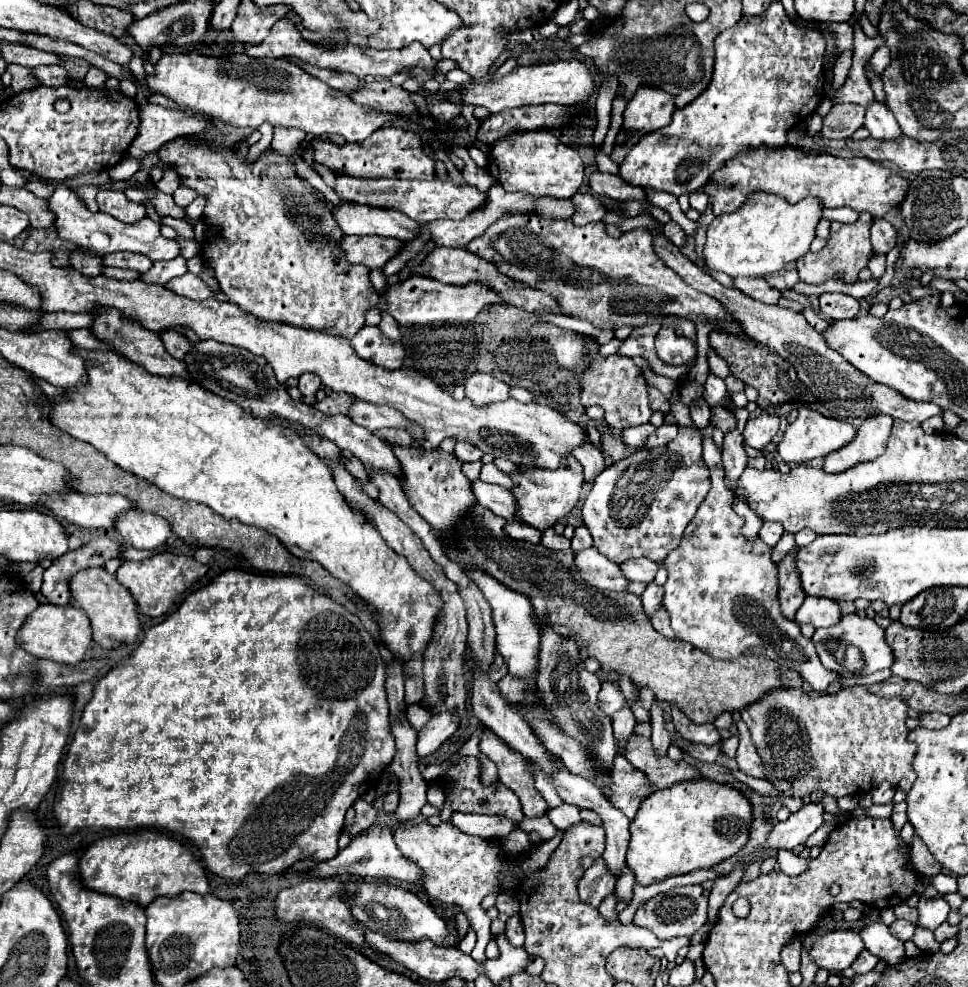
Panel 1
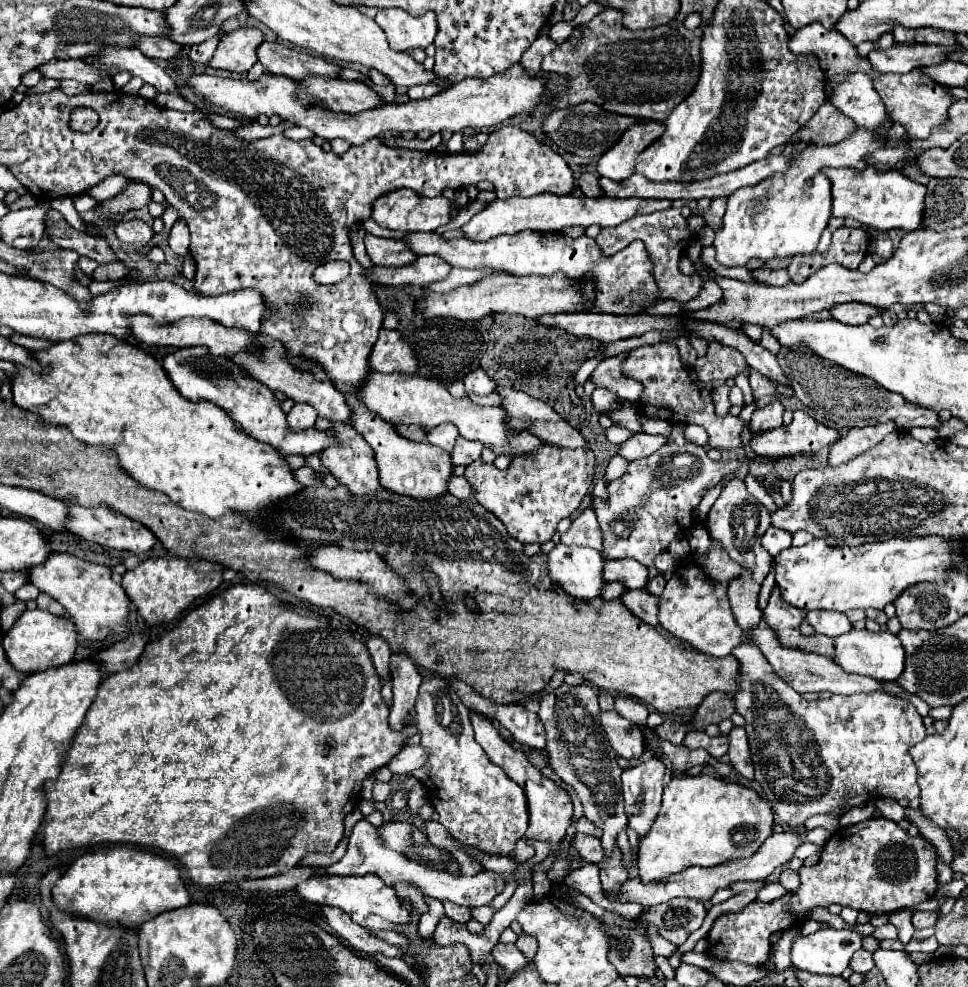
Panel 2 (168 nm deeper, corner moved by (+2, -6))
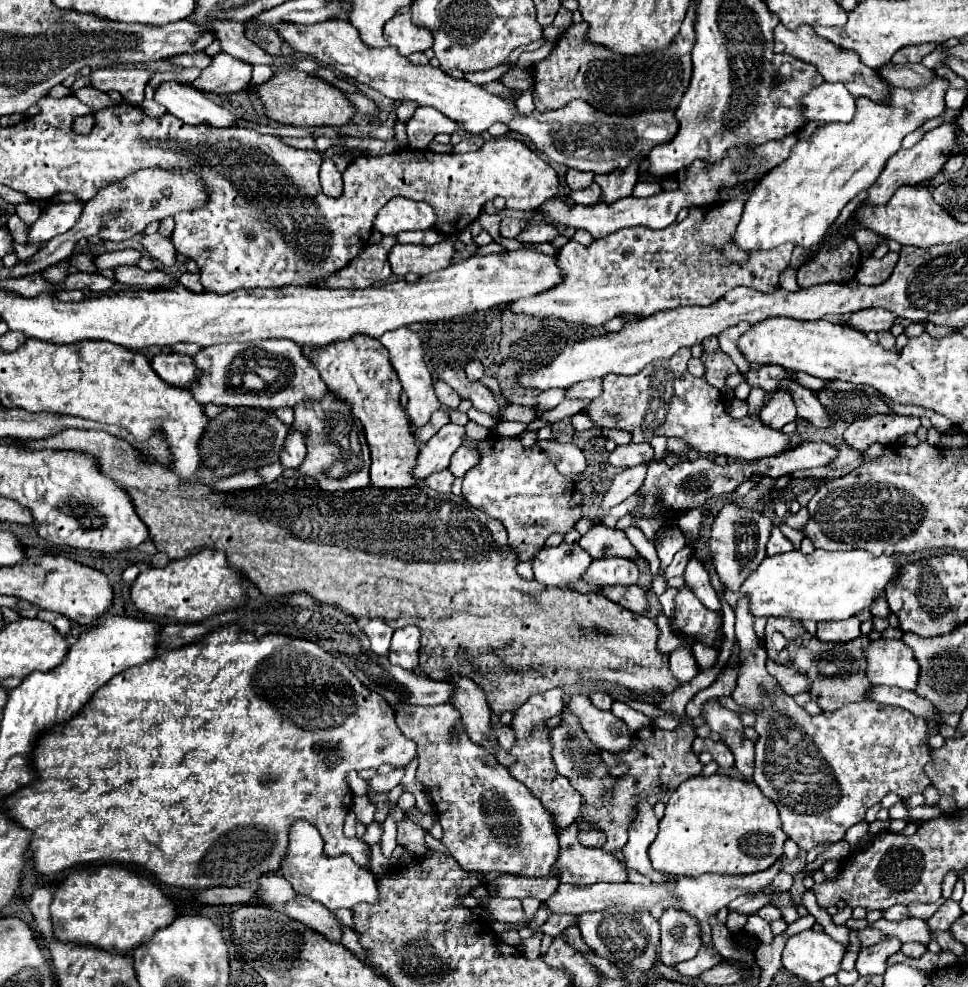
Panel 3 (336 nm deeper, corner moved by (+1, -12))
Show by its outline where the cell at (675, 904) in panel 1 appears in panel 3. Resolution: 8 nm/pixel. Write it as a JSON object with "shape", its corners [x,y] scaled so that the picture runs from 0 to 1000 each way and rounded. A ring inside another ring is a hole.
{"shape":[[[688,920],[688,924],[682,930],[682,938],[684,956],[680,971],[684,977],[696,979],[719,969],[719,965],[725,958],[725,952],[721,946],[721,934],[713,926]]]}

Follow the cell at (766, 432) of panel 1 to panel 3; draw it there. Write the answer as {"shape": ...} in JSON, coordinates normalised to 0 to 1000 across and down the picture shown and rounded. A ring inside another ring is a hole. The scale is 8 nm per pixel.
{"shape":[[[802,395],[800,401],[795,403],[793,409],[789,409],[787,417],[785,417],[785,426],[800,434],[800,436],[808,436],[810,430],[820,428],[822,426],[822,413],[818,407],[818,401],[814,395]]]}

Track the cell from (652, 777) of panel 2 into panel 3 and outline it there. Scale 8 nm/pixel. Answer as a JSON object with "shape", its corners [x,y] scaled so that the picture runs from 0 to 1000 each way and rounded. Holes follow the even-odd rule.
{"shape":[[[669,813],[659,815],[659,829],[649,839],[649,853],[643,859],[647,879],[659,886],[669,888],[676,896],[688,896],[688,900],[696,900],[696,892],[688,886],[682,886],[674,879],[669,869],[669,859],[676,853],[680,845],[680,831],[676,827],[676,821]]]}

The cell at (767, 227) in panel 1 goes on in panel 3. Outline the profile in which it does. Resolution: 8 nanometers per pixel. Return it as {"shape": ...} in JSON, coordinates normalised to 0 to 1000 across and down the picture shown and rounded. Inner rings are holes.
{"shape":[[[969,79],[965,85],[959,85],[957,89],[946,89],[944,93],[934,89],[921,89],[915,103],[903,103],[897,99],[884,99],[884,118],[882,122],[874,126],[851,126],[841,132],[841,136],[833,142],[824,142],[824,146],[818,150],[814,162],[810,162],[804,170],[800,170],[795,176],[791,176],[779,195],[775,197],[767,223],[760,231],[758,245],[769,253],[798,253],[810,245],[824,247],[829,251],[839,251],[847,247],[853,239],[855,229],[864,225],[870,211],[890,193],[899,190],[909,174],[915,168],[915,162],[926,156],[932,150],[932,142],[936,136],[948,132],[957,122],[969,120],[975,111],[975,95],[979,91],[979,81]]]}

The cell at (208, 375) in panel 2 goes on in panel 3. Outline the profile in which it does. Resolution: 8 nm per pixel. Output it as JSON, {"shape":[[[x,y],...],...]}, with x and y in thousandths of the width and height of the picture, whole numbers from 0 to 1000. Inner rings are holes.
{"shape":[[[180,357],[161,359],[155,365],[155,371],[169,387],[186,391],[186,393],[192,393],[198,385],[207,381],[205,373],[200,371],[200,365],[190,359],[180,359]]]}

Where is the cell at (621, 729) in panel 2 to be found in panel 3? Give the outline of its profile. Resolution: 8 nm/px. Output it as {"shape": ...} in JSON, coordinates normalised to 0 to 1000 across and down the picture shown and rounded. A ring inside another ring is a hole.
{"shape":[[[605,703],[589,705],[585,717],[587,721],[597,725],[601,740],[620,760],[640,762],[649,758],[653,748],[653,742],[649,740],[649,736],[632,721],[618,719]]]}

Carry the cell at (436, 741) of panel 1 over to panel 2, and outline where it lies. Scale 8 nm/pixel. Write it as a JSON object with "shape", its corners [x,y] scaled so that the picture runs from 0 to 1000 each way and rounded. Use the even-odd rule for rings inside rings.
{"shape":[[[431,754],[431,756],[416,756],[416,760],[400,774],[400,778],[406,784],[425,784],[427,780],[435,778],[441,768],[441,760]]]}

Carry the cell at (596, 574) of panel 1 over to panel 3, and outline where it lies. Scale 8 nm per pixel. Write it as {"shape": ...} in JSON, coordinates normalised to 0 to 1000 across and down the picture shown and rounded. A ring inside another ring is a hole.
{"shape":[[[576,551],[576,553],[562,553],[550,567],[554,588],[558,592],[568,594],[587,594],[601,586],[605,575],[610,573],[610,561],[599,555],[597,551]]]}

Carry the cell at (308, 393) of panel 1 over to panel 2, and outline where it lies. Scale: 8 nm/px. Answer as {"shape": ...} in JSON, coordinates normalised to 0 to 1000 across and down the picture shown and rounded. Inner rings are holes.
{"shape":[[[307,407],[303,411],[303,415],[296,419],[299,424],[299,432],[303,436],[313,436],[313,434],[319,434],[327,428],[330,419],[327,415],[323,415],[323,411],[315,411],[315,407]]]}

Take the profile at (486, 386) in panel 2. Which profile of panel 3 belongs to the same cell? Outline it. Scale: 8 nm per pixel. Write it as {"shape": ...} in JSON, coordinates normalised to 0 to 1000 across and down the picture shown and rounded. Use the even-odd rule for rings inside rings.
{"shape":[[[496,365],[483,367],[479,375],[481,375],[481,381],[483,381],[486,387],[494,387],[498,383],[498,379],[500,379],[500,373],[498,373],[498,367]]]}

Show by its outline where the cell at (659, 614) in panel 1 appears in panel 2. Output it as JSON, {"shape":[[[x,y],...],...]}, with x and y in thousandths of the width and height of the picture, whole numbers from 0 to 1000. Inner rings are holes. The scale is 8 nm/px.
{"shape":[[[648,598],[642,608],[646,610],[646,614],[650,614],[650,618],[662,626],[666,632],[670,634],[679,634],[681,632],[681,606],[668,602],[668,598]]]}

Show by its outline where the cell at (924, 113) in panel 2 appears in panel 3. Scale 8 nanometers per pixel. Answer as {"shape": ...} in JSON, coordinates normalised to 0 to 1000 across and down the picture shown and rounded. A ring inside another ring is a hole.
{"shape":[[[804,24],[800,28],[800,53],[814,53],[816,57],[820,57],[824,61],[841,65],[845,69],[845,73],[851,77],[853,83],[870,83],[880,97],[895,97],[899,101],[911,103],[911,101],[917,99],[917,93],[921,89],[919,85],[915,85],[907,77],[905,71],[890,65],[887,57],[882,57],[880,53],[864,49],[855,41],[845,39],[841,28],[837,28],[837,26],[829,26],[829,28],[822,28],[820,32],[816,32],[810,24]]]}

